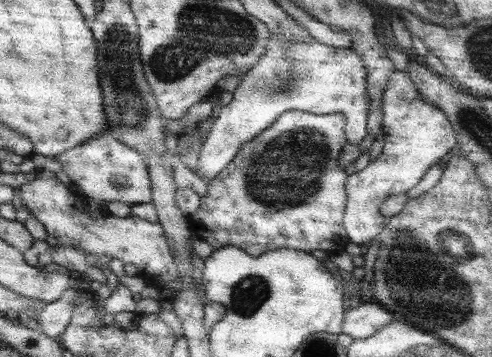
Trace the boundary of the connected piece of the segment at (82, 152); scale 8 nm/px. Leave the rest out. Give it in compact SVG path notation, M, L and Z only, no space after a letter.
M108 130L57 155L57 160L71 183L78 186L79 195L87 201L93 200L105 207L112 202L129 206L151 202L151 179L145 155L118 141Z

